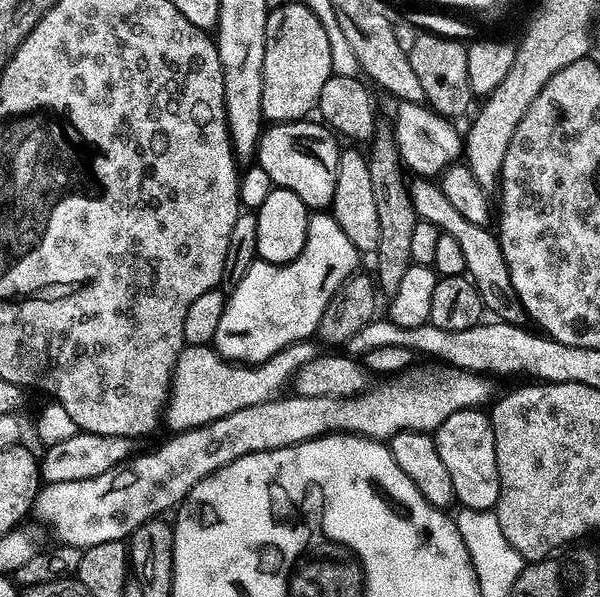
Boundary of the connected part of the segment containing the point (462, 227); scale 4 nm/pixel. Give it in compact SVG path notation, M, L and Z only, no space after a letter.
M416 178L410 184L413 206L419 219L426 222L434 222L443 235L456 239L461 245L466 257L467 275L470 277L476 289L482 294L485 309L492 312L493 317L499 318L503 323L513 324L519 328L529 323L526 310L521 306L520 299L516 297L516 291L510 278L510 270L506 266L504 251L500 245L495 231L474 226L462 213L454 207L454 202L446 198L446 194L440 189L439 183L432 178Z

